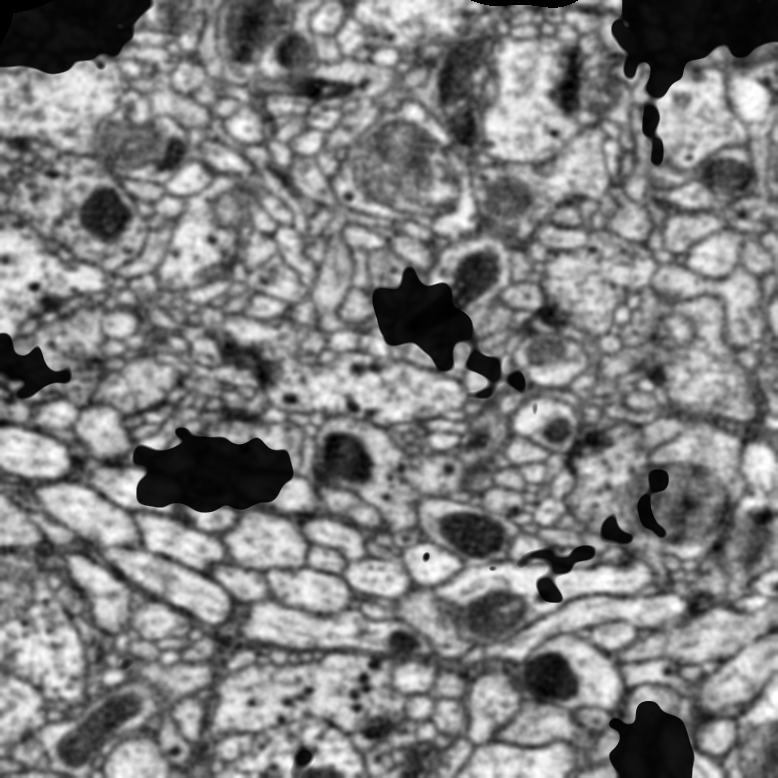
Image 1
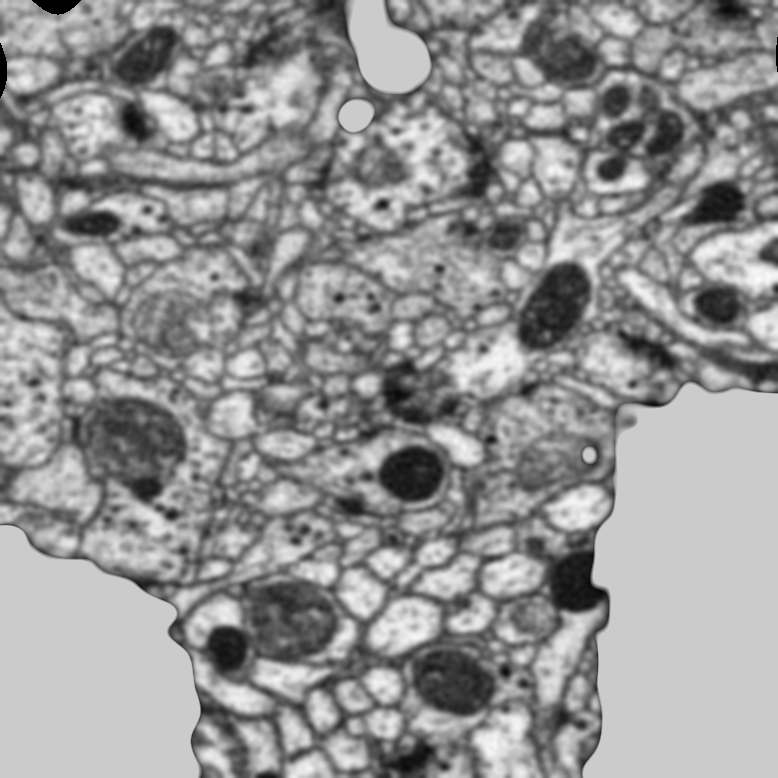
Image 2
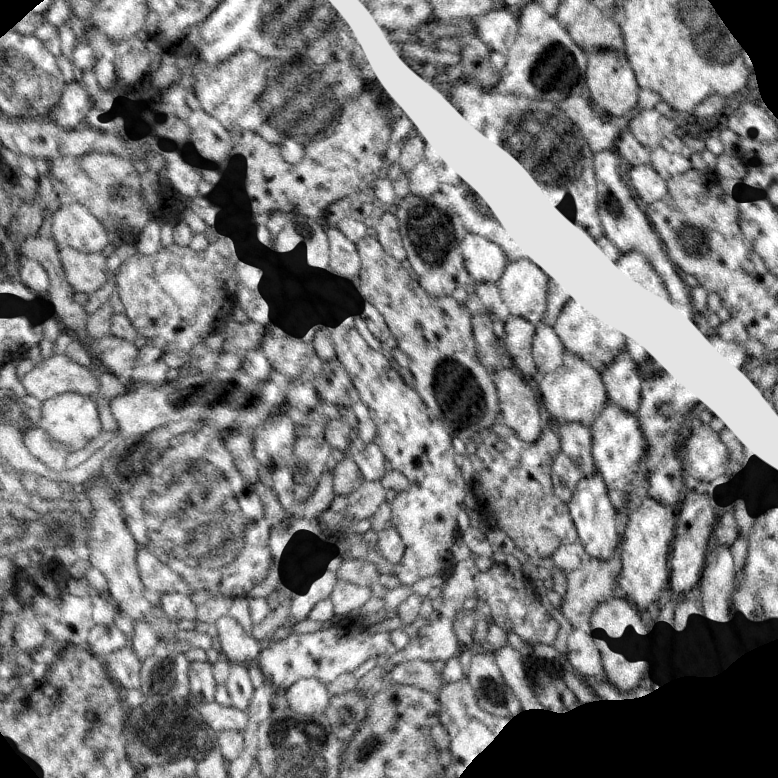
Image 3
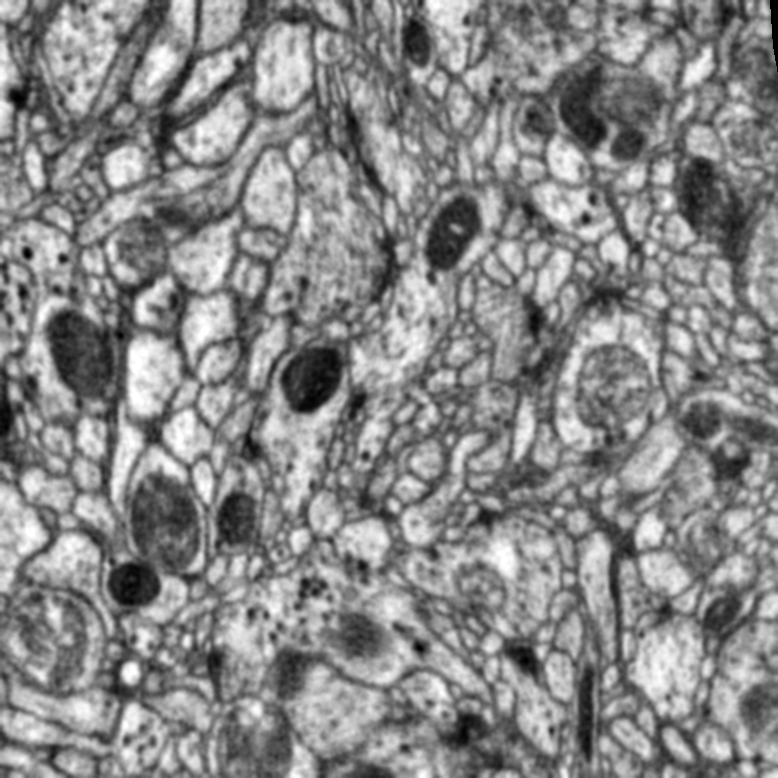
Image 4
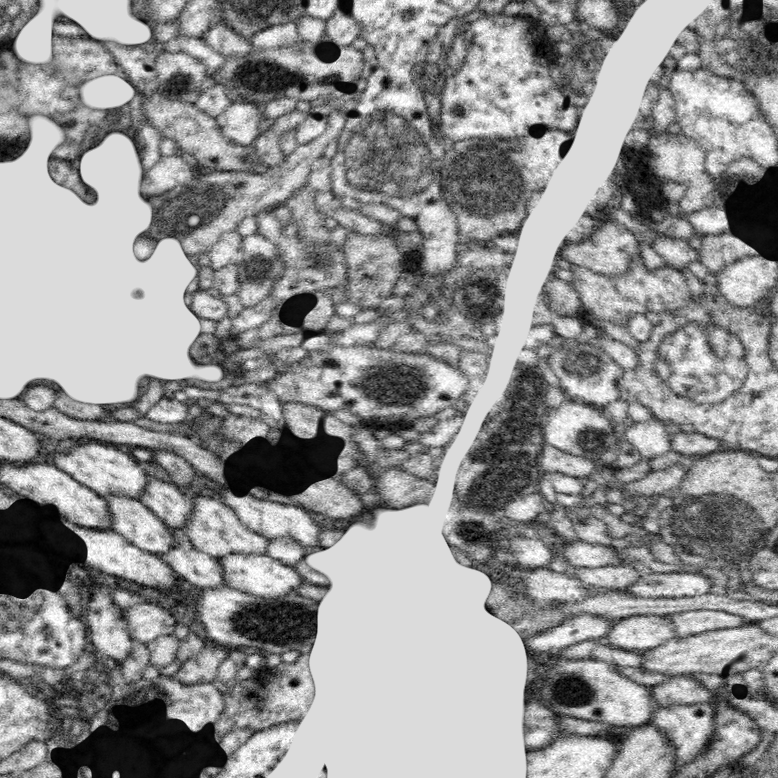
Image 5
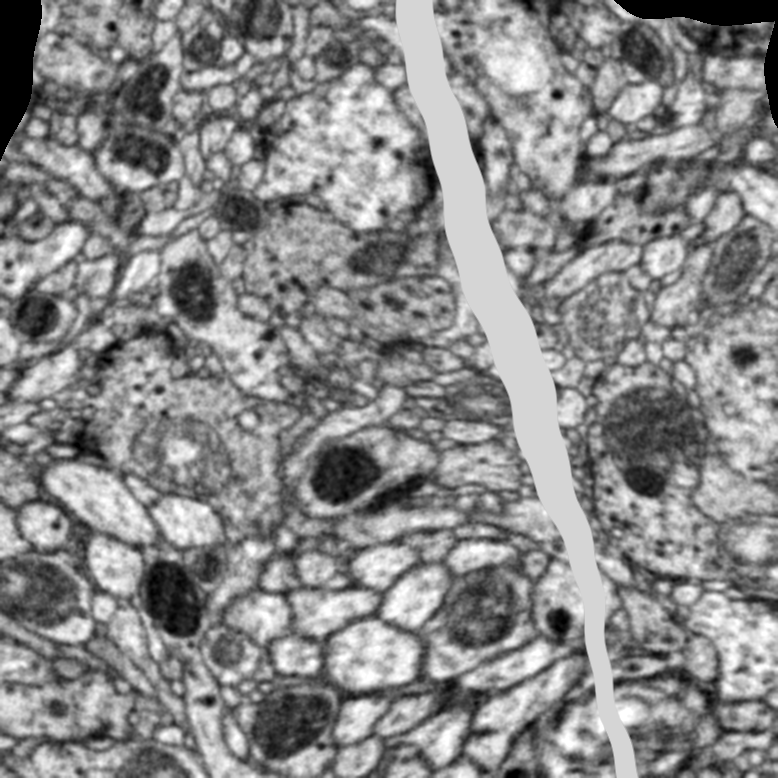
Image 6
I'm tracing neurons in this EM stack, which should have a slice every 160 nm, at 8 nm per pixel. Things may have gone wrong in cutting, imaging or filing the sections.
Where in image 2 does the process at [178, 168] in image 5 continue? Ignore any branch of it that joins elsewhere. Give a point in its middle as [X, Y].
[606, 174]

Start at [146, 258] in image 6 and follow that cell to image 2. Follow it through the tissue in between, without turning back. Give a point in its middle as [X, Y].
[655, 298]

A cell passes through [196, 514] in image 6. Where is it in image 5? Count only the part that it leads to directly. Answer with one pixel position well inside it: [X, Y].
[104, 469]

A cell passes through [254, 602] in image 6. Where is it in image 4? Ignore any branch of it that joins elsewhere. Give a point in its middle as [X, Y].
[198, 262]

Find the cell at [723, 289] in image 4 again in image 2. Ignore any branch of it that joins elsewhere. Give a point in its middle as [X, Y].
[491, 67]

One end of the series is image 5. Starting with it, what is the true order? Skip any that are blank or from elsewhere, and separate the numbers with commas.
5, 1, 3, 4, 2, 6

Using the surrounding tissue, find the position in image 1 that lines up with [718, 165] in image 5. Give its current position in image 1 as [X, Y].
[700, 149]

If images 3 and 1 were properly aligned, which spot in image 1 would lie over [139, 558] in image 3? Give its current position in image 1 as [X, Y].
[393, 105]

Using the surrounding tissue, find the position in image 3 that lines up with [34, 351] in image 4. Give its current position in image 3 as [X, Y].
[736, 222]

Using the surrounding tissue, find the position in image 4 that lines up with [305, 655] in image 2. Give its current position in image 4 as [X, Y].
[130, 513]

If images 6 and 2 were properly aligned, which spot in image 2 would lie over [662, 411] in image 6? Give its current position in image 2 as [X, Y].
[115, 416]

